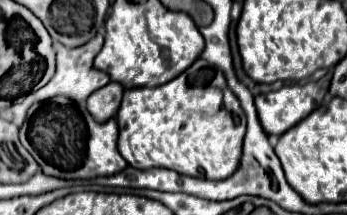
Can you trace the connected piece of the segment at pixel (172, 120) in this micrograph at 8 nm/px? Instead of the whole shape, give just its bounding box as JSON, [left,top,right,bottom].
[117,59,245,179]

